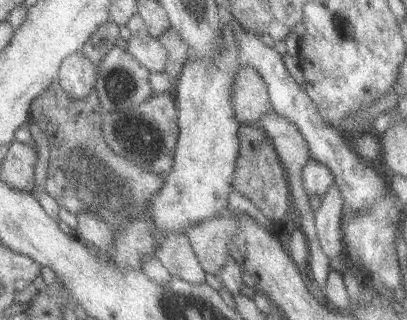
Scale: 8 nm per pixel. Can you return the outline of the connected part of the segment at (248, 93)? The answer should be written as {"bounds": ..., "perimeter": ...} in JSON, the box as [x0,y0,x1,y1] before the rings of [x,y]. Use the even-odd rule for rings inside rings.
{"bounds":[230,66,271,126],"perimeter":[[[238,66],[234,71],[230,104],[239,125],[255,126],[258,119],[271,110],[266,85],[252,67]]]}

